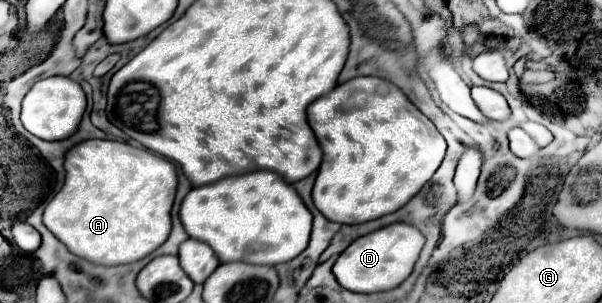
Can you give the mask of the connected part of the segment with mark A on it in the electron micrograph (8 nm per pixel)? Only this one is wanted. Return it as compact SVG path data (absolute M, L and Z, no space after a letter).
M85 140L73 146L65 156L65 184L49 200L43 212L43 224L53 232L75 256L101 266L131 264L157 250L171 232L171 206L177 190L175 166L141 148L133 148L115 140Z

